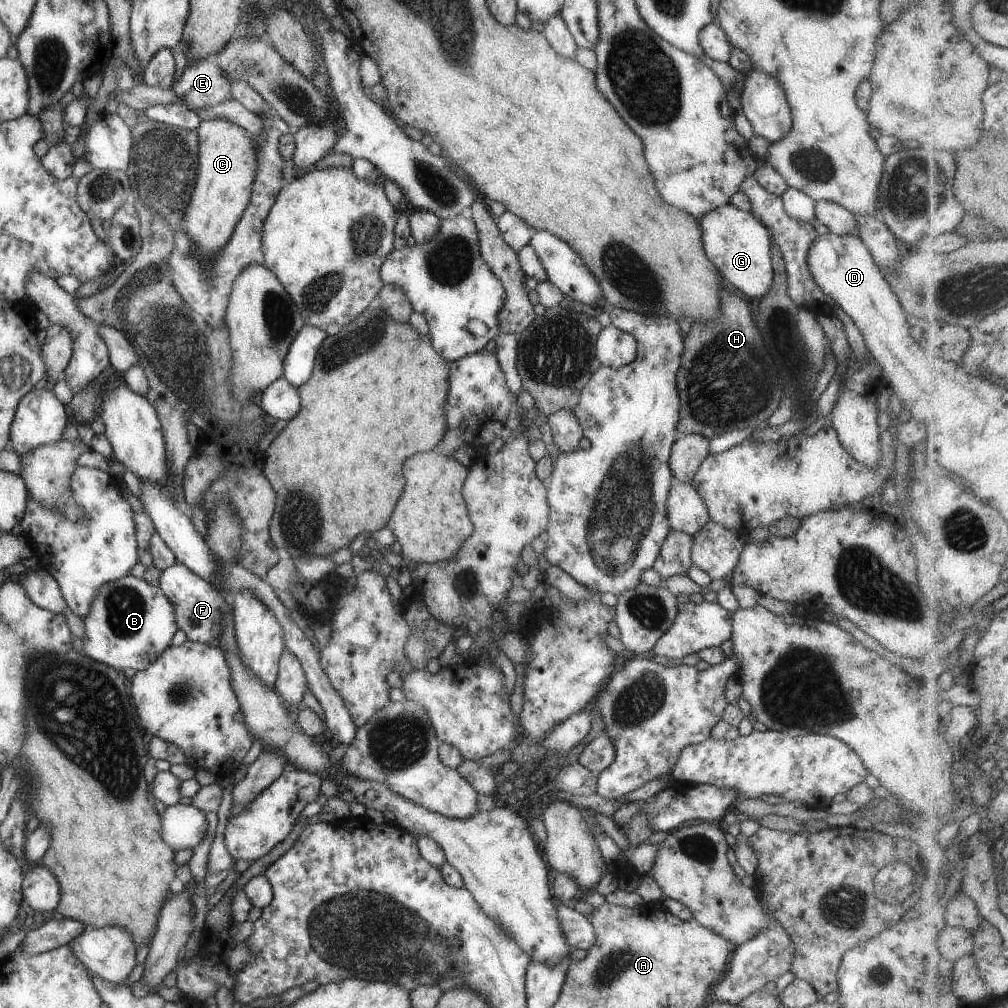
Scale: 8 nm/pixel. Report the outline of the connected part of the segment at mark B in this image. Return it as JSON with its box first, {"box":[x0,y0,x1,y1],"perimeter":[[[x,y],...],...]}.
{"box":[80,575,178,671],"perimeter":[[[124,575],[105,582],[97,588],[89,604],[88,614],[82,619],[84,634],[80,637],[84,655],[94,662],[124,671],[126,668],[141,671],[150,666],[159,654],[170,646],[173,634],[178,630],[171,604],[165,599],[157,585],[151,585],[131,575]]]}

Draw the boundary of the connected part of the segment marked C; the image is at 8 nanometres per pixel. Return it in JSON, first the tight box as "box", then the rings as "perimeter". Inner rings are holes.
{"box":[180,119,256,277],"perimeter":[[[224,119],[201,121],[196,129],[196,138],[196,176],[190,200],[180,221],[180,231],[185,232],[196,251],[198,264],[204,269],[206,276],[211,277],[214,257],[228,242],[249,203],[256,174],[256,155],[251,136],[238,125]]]}

